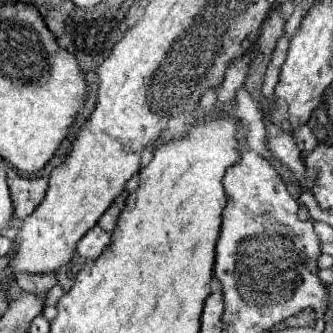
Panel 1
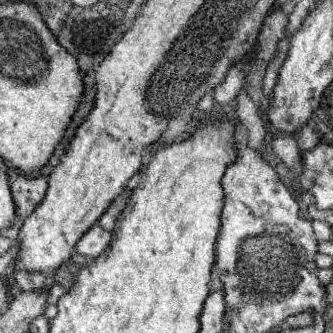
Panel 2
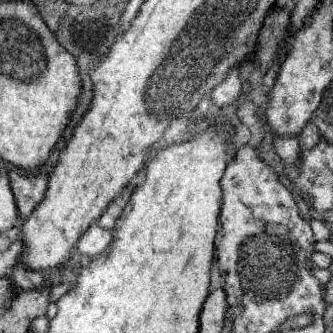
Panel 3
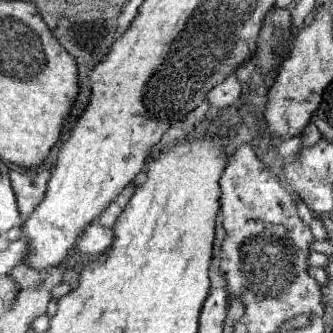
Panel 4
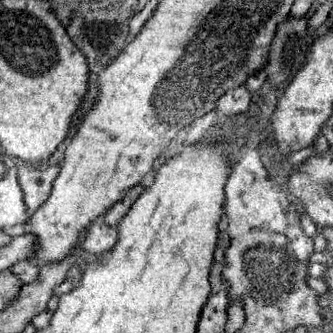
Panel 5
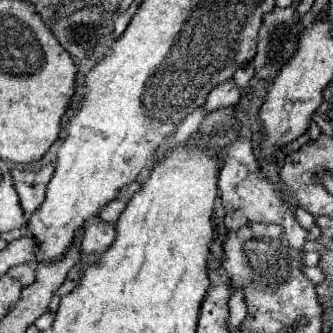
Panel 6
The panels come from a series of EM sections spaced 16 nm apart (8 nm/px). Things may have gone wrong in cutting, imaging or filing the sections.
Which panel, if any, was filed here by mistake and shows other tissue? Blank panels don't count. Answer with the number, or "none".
none

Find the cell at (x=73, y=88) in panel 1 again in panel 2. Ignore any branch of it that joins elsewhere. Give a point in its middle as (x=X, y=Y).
(x=29, y=87)

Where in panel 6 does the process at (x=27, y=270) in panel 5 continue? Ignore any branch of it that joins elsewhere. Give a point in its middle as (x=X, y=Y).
(x=25, y=274)

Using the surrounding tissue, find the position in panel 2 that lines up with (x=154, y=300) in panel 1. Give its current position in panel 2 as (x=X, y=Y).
(x=154, y=300)

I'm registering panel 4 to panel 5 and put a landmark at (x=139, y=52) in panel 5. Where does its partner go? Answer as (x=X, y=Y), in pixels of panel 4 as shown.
(x=126, y=50)

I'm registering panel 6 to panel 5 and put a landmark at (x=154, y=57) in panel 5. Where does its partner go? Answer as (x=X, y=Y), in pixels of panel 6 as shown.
(x=142, y=54)

